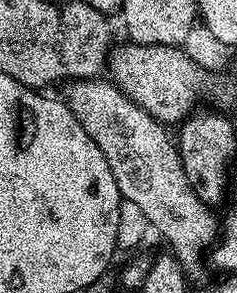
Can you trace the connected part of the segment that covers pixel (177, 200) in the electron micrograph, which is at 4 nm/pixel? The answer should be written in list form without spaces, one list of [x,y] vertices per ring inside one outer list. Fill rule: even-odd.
[[[107,78],[72,81],[63,88],[63,91],[64,102],[74,113],[74,117],[78,117],[82,129],[90,133],[90,141],[94,141],[94,145],[102,149],[102,157],[110,161],[110,173],[114,173],[114,181],[118,181],[121,200],[134,201],[134,205],[138,205],[138,209],[146,213],[151,230],[155,234],[157,231],[172,246],[169,247],[171,254],[176,256],[185,276],[202,274],[206,249],[213,246],[218,235],[218,219],[217,216],[216,219],[212,216],[213,208],[203,203],[194,193],[194,189],[190,189],[190,181],[186,181],[186,173],[180,164],[180,150],[176,147],[176,140],[171,134],[168,136],[169,128],[159,123],[149,111],[139,107],[130,97],[123,95],[115,83]]]

